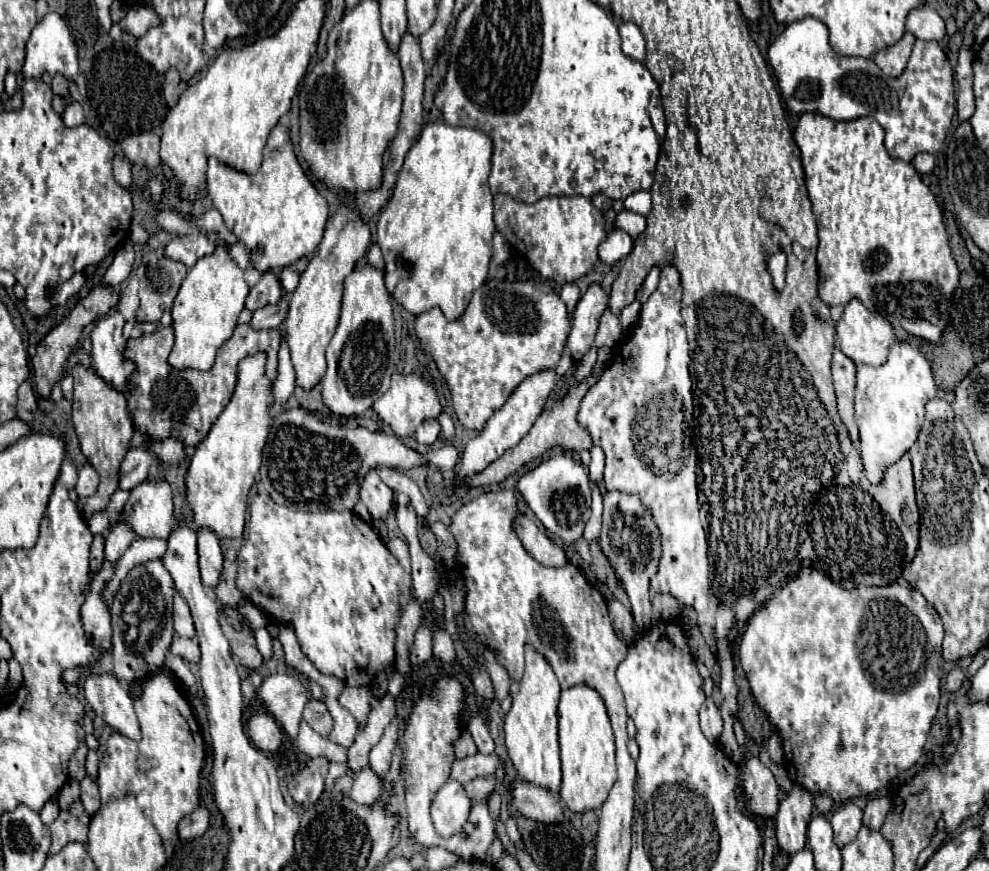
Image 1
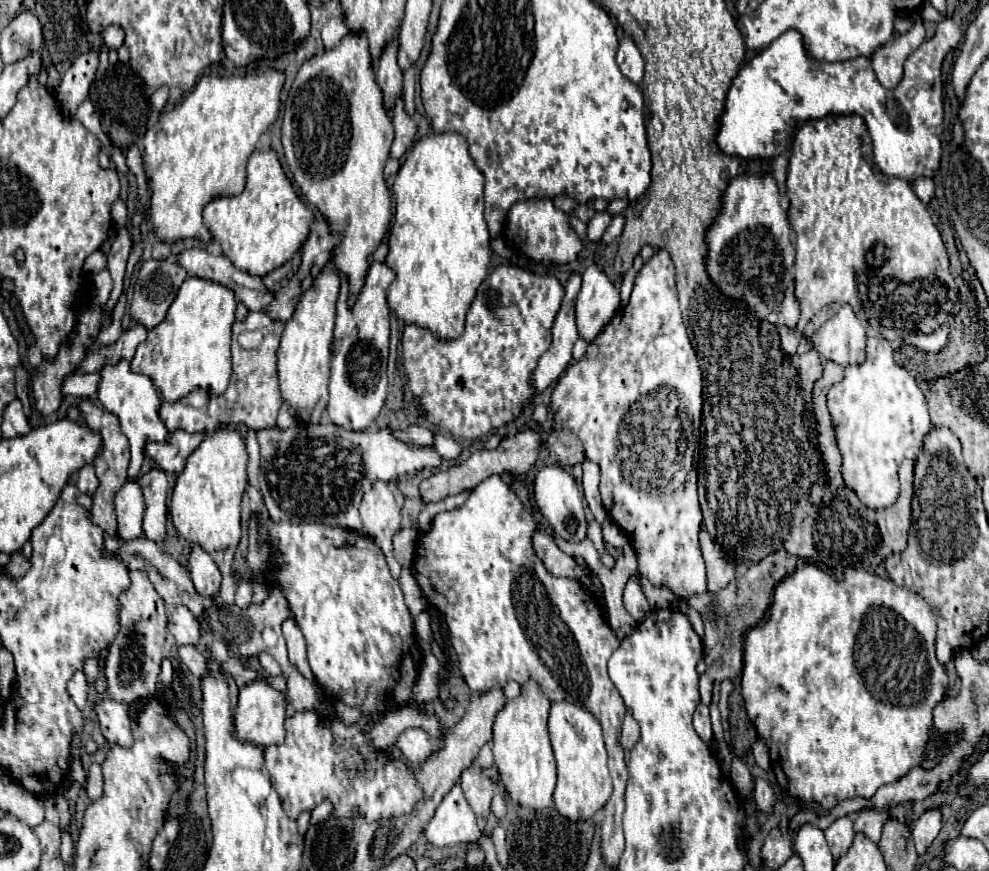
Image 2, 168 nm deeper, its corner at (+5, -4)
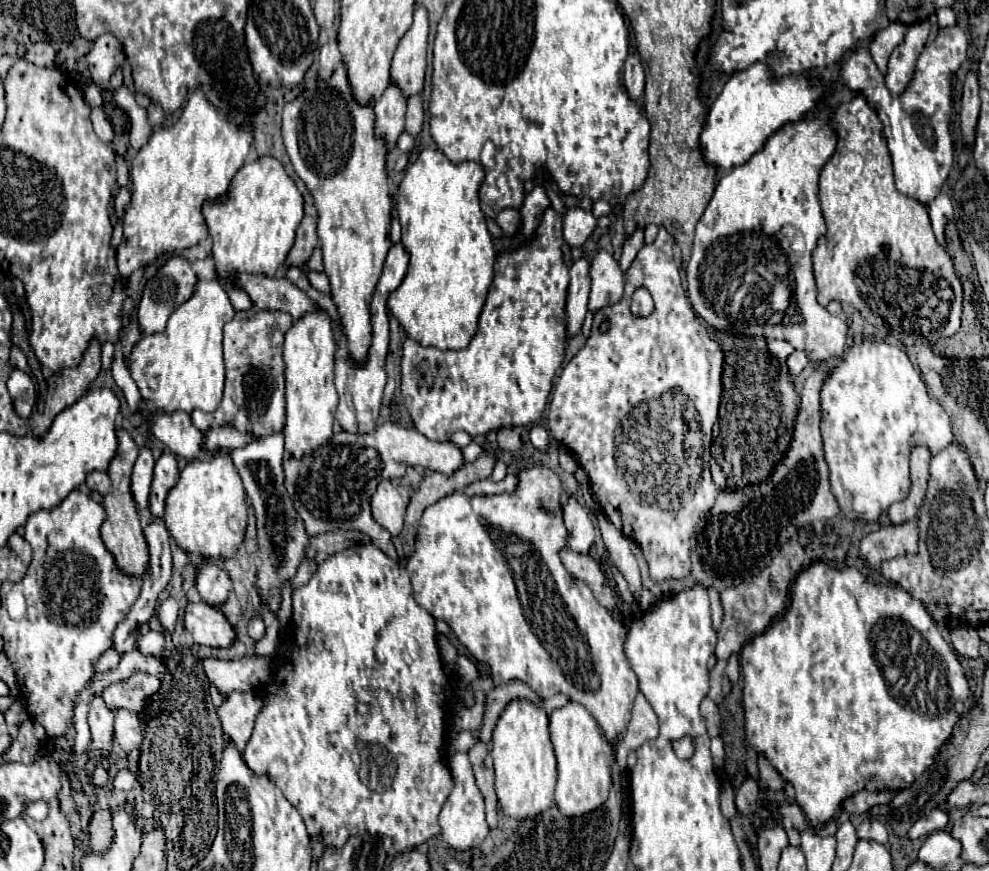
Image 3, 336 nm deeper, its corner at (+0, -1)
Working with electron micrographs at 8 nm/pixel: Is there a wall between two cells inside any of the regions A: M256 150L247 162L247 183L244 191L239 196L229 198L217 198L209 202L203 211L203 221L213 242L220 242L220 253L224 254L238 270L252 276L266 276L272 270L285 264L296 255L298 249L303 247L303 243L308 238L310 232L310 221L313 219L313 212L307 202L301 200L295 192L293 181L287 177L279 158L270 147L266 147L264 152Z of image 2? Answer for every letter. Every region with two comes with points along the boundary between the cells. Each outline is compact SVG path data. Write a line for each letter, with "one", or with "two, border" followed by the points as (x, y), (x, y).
A: one

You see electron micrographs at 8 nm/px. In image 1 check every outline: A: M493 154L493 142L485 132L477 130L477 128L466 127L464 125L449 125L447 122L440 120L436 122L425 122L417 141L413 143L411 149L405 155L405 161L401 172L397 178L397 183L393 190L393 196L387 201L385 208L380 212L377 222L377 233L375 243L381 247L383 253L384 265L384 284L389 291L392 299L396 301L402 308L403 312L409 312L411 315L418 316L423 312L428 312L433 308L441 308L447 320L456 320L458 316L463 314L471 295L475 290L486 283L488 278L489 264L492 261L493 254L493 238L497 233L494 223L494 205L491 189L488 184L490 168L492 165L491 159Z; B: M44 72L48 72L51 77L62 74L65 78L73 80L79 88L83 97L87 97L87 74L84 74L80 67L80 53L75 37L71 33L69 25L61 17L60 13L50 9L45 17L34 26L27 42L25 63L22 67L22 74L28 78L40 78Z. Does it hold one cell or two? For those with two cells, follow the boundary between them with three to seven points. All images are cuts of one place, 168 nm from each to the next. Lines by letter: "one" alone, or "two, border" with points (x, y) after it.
A: one
B: one

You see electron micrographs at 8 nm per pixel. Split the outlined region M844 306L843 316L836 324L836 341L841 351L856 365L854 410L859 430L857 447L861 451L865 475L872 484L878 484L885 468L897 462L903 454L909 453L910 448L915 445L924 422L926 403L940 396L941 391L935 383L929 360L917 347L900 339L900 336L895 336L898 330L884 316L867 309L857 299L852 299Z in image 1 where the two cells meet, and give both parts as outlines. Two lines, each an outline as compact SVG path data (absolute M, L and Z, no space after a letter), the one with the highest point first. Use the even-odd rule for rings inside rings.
M852 299L845 306L843 316L836 324L836 341L841 351L849 356L856 366L863 364L879 367L886 364L890 348L900 340L898 330L877 312L867 309L860 300Z
M900 339L893 344L889 352L888 360L882 366L874 367L866 364L856 366L854 410L859 430L857 447L861 451L865 475L872 484L878 484L885 468L897 462L903 454L910 452L910 448L915 445L915 441L919 437L924 422L926 403L941 394L934 380L931 363L917 347Z

